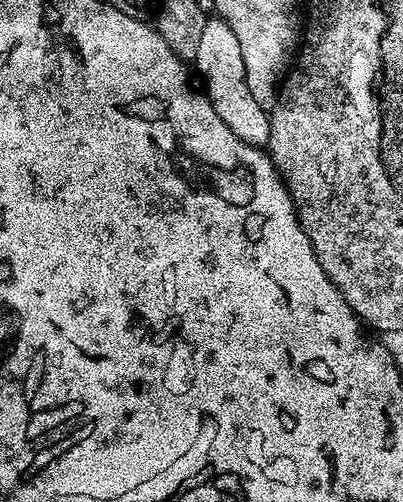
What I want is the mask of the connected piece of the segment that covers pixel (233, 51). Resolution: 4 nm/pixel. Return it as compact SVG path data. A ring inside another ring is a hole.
M219 18L206 19L203 34L199 38L199 50L192 63L201 75L203 91L215 106L215 114L227 122L227 130L248 144L268 145L271 126L269 112L255 98L251 98L251 90L247 90L245 67L243 66L243 50L239 50L239 38L231 31L231 26Z

